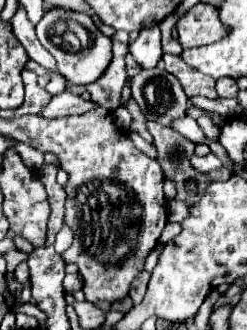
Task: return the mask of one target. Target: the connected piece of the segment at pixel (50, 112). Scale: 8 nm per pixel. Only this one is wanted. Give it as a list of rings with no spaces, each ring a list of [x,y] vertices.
[[[62,92],[52,96],[50,104],[46,104],[40,112],[40,116],[44,118],[62,118],[68,114],[84,114],[86,110],[94,108],[94,102],[84,102],[78,94],[70,94],[70,92]]]

